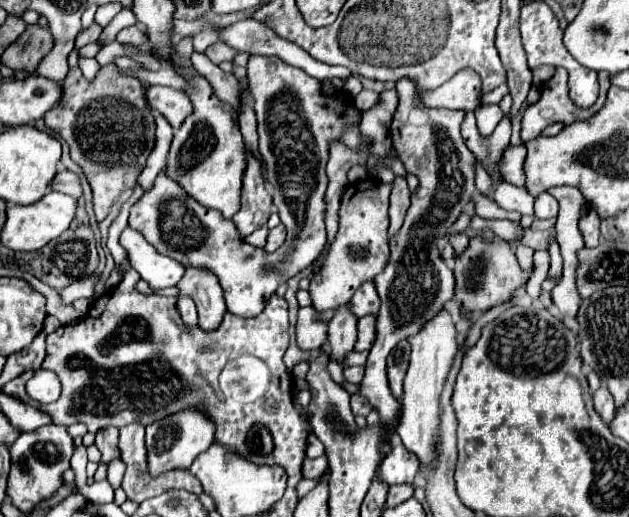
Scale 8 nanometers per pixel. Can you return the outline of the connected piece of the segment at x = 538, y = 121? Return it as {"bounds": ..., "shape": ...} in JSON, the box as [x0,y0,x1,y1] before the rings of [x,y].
{"bounds":[521,67,611,143],"shape":[[[557,67],[555,75],[543,85],[541,89],[541,99],[535,103],[535,105],[529,105],[523,113],[523,119],[521,119],[521,139],[527,143],[531,139],[535,139],[547,125],[553,125],[553,123],[563,123],[563,125],[571,125],[575,121],[585,121],[589,117],[593,117],[603,105],[605,105],[605,99],[607,99],[607,91],[611,87],[611,81],[609,81],[609,73],[607,71],[601,71],[601,99],[597,99],[595,107],[589,107],[589,109],[579,109],[571,103],[569,95],[567,95],[567,69],[565,67]]]}

